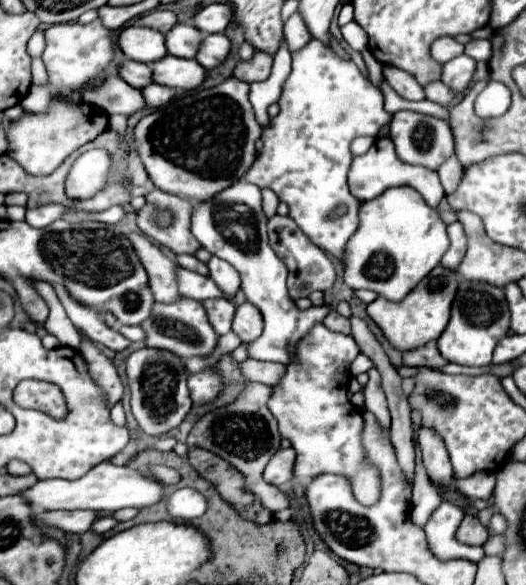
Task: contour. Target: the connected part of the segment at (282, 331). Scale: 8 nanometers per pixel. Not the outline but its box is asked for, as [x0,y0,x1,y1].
[192,181,332,365]

